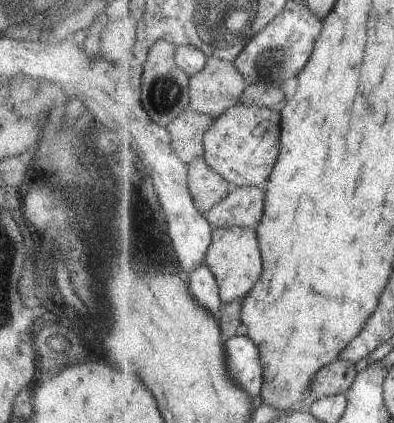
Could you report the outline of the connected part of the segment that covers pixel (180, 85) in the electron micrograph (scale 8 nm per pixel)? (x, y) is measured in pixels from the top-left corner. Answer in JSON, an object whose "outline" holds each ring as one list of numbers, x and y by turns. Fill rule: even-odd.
{"outline":[[160,39,149,51,144,68,144,81,142,81,142,101,144,109,150,113,150,117,165,128,170,125,191,103,191,76,176,61,178,46,170,41],[160,57,160,61,152,67,154,59]]}

